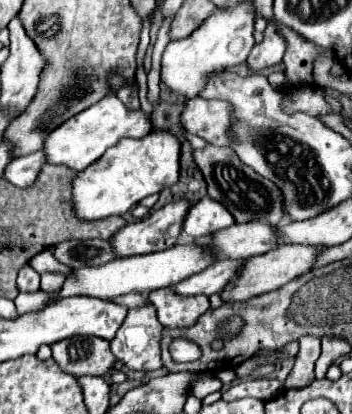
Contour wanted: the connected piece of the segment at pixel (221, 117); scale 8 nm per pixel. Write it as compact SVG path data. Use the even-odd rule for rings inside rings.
M204 98L186 100L186 106L180 114L180 122L184 130L204 138L210 144L230 146L230 104L226 102Z

